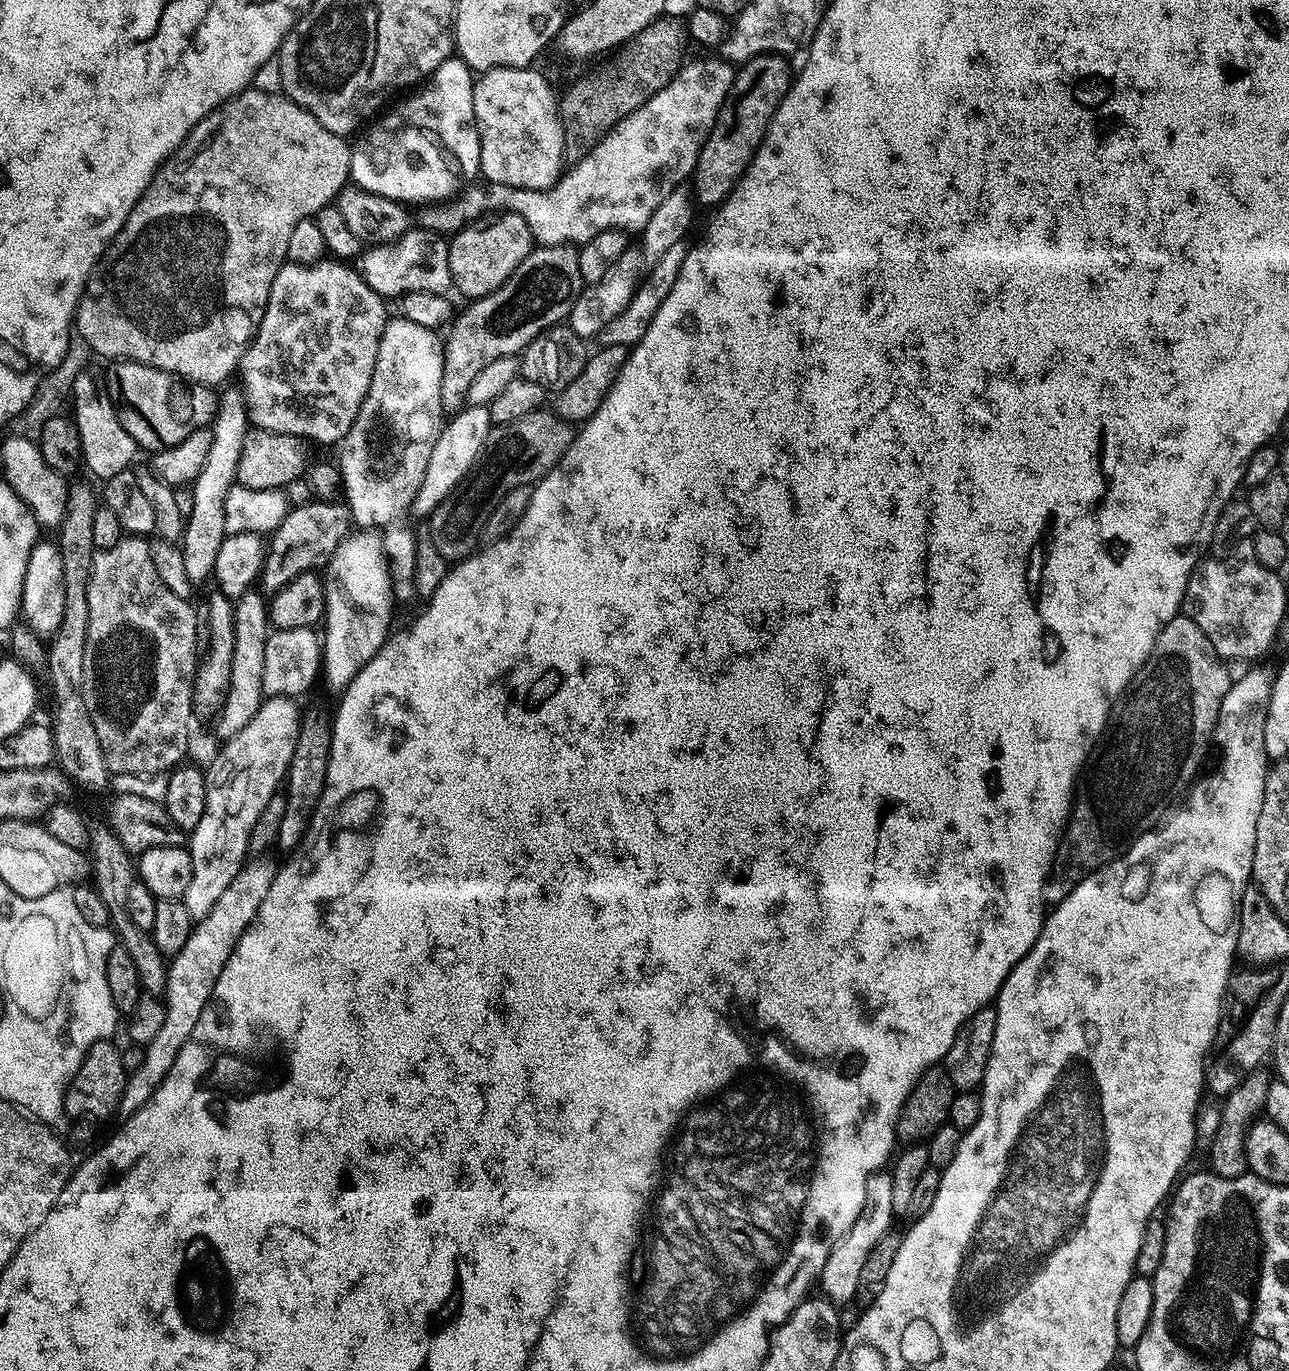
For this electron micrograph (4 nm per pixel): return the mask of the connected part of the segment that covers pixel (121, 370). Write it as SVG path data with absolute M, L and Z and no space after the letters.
M117 359L106 372L106 387L118 422L130 438L134 438L137 449L155 454L162 448L173 448L196 428L203 428L215 415L217 393L208 386L189 386L185 381L171 376L161 368L139 364L137 360Z

